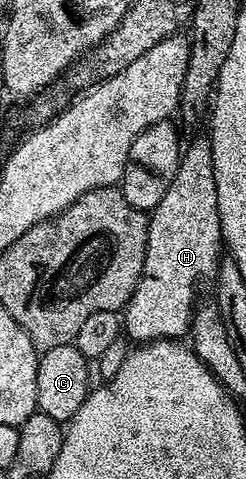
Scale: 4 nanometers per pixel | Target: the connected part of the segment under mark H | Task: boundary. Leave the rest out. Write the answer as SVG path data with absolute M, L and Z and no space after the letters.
M207 138L196 139L192 144L183 148L178 173L174 173L174 181L170 181L170 189L166 189L166 197L158 201L156 208L148 215L148 236L146 237L146 261L144 262L144 272L134 289L132 299L122 312L122 327L132 339L137 339L137 344L147 345L153 341L176 341L189 334L194 308L196 303L196 290L203 283L211 284L215 280L216 272L220 270L220 260L222 258L222 236L220 233L220 218L218 217L218 185L214 185L214 157L212 156L212 144Z

